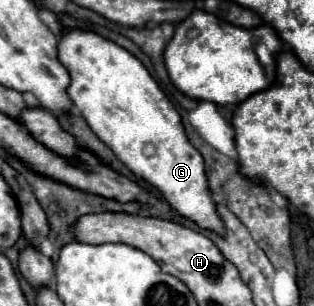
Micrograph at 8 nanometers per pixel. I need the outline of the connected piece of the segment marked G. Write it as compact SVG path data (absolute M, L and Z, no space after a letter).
M78 27L66 29L60 35L58 61L70 73L68 97L94 135L106 143L136 177L142 177L162 191L182 217L222 235L224 227L210 199L202 155L186 139L178 111L146 67L114 41Z

